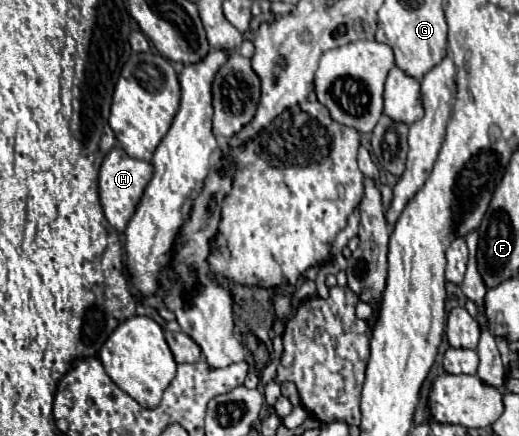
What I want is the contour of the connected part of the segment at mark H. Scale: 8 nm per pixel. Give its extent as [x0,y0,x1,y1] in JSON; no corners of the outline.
[99,147,153,233]

